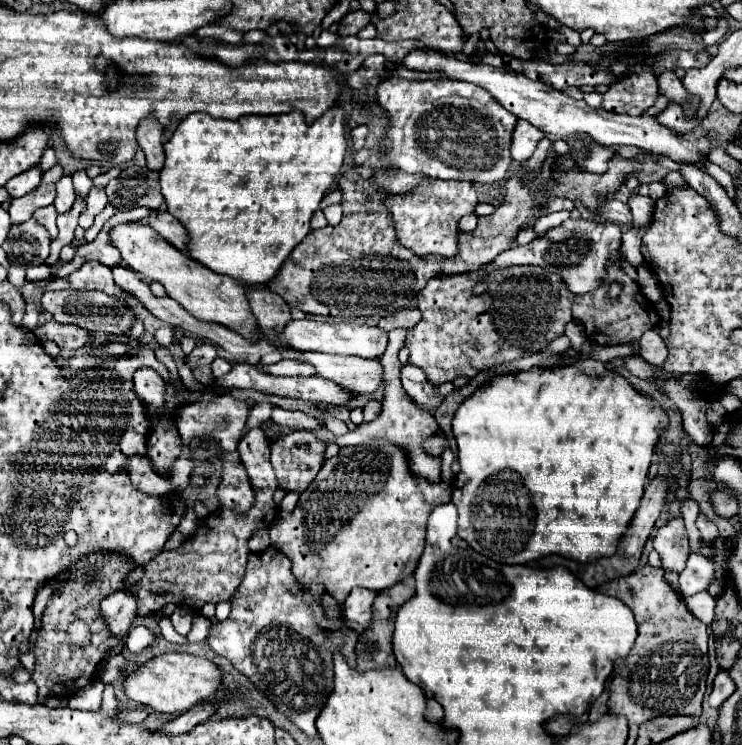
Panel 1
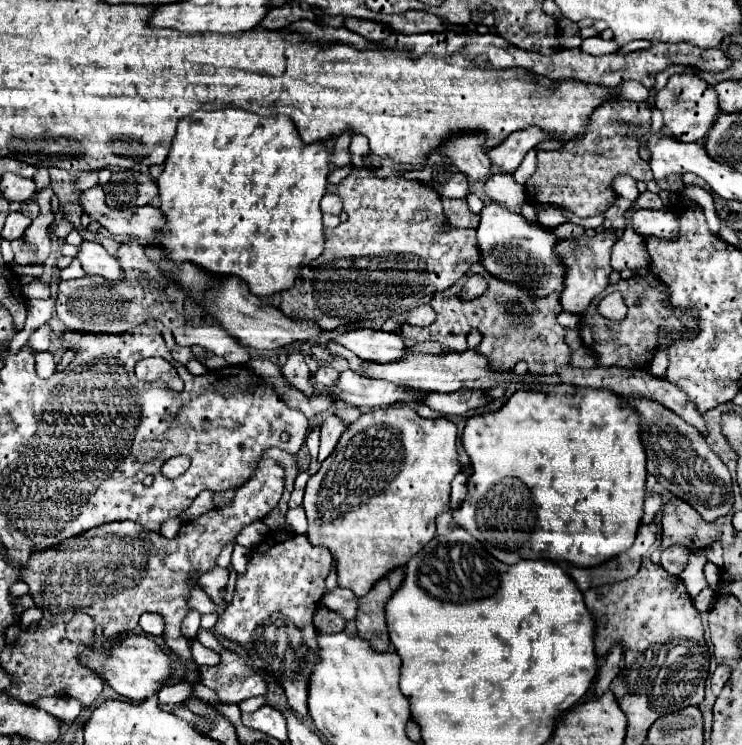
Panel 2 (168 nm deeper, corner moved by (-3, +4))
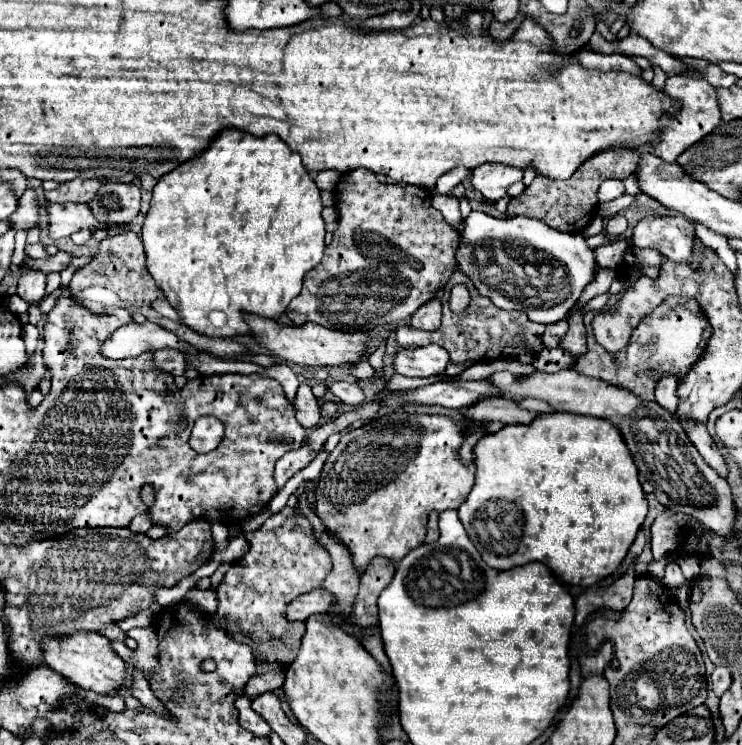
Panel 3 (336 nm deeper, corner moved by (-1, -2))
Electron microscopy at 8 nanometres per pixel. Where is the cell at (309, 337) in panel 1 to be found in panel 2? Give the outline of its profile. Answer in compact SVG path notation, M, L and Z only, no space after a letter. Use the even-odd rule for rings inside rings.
M353 328L339 332L335 342L357 354L361 360L371 362L393 362L403 356L405 344L395 332L371 330L371 328Z

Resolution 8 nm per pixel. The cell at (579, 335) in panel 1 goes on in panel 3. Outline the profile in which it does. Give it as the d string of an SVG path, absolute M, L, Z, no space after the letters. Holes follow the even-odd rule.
M471 212L467 218L461 220L461 224L463 224L463 230L459 230L461 240L459 240L457 254L455 254L459 270L473 282L477 292L481 296L489 298L497 308L501 308L501 310L523 310L531 322L551 324L551 322L563 320L567 316L567 312L573 308L573 304L577 302L583 288L589 282L593 282L595 272L599 268L597 258L595 258L595 250L587 246L583 234L555 232L551 226L547 226L535 218L527 218L527 216L493 218L493 216L483 214L483 212ZM491 244L495 244L493 248L515 246L513 248L513 264L495 264L495 262L477 264L475 262L477 254L481 254L481 258L485 258L485 250Z

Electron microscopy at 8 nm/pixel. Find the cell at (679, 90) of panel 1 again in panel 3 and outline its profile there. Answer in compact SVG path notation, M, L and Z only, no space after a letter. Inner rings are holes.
M671 76L665 82L665 92L671 98L681 100L683 106L681 106L681 112L675 114L673 118L661 118L665 132L661 134L661 142L653 148L653 154L657 154L659 158L663 158L667 162L675 162L675 156L679 156L679 152L685 152L691 144L699 142L703 136L711 134L715 126L719 126L721 114L719 114L719 106L717 106L717 92L705 78Z

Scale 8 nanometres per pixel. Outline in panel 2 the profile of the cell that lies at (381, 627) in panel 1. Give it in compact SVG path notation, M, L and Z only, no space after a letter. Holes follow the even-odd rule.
M397 568L383 580L379 580L373 590L359 600L357 612L357 638L367 640L373 650L387 652L391 646L387 624L385 624L385 604L401 588L405 580L405 570Z

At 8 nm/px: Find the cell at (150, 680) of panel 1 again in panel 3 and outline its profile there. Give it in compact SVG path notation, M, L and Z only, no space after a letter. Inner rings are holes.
M71 632L67 636L57 636L57 638L45 638L41 644L45 664L69 678L75 686L83 690L93 690L97 694L117 694L125 690L127 686L127 672L125 672L125 662L111 650L109 640L97 632Z

